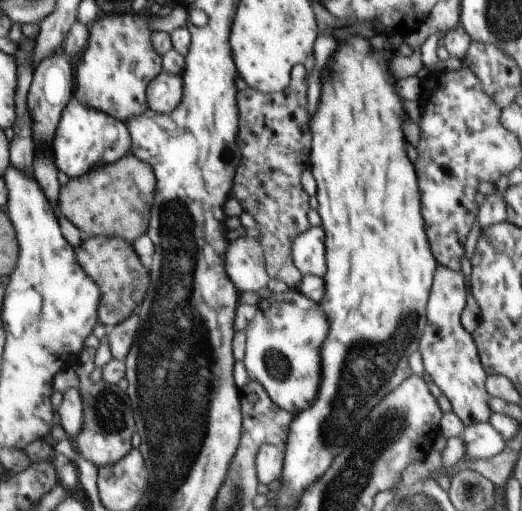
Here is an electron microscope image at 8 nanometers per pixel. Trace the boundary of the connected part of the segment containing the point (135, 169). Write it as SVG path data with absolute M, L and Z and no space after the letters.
M129 153L117 162L69 180L60 188L58 208L61 216L70 220L87 238L121 236L133 244L147 232L155 190L153 167Z

